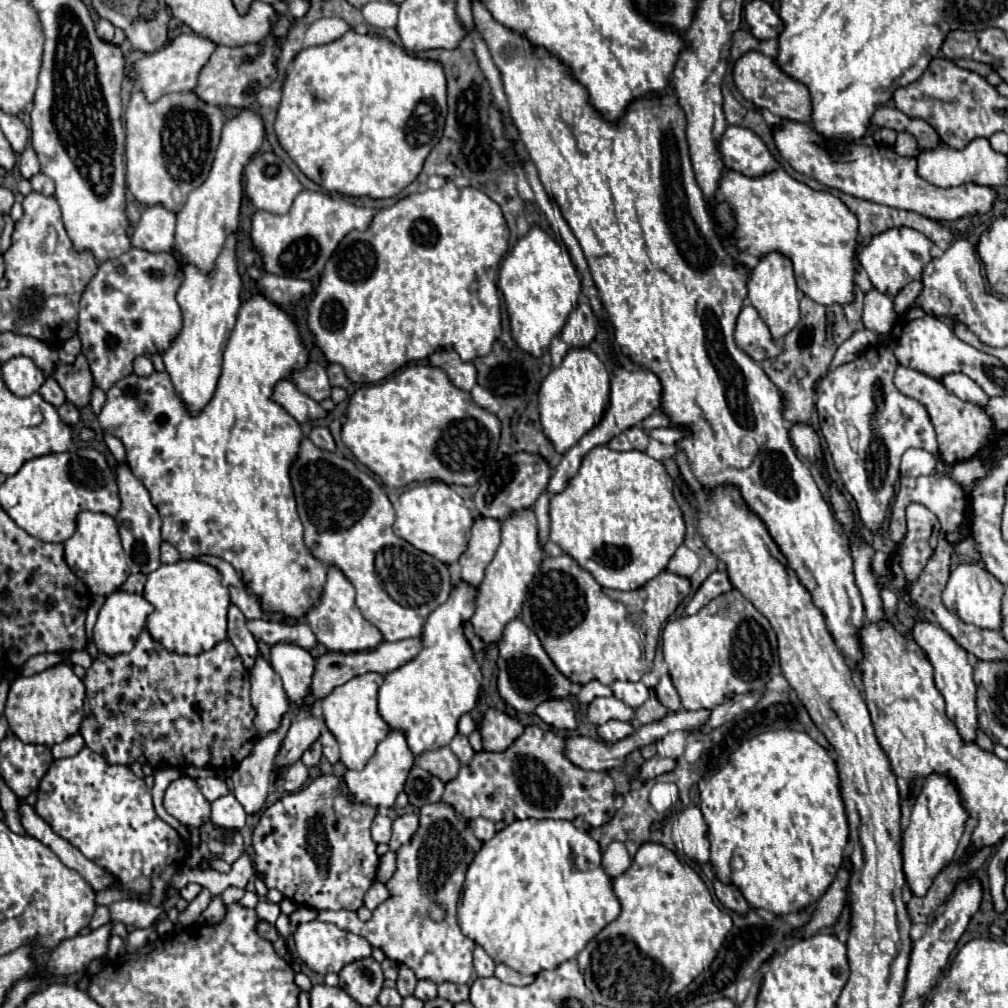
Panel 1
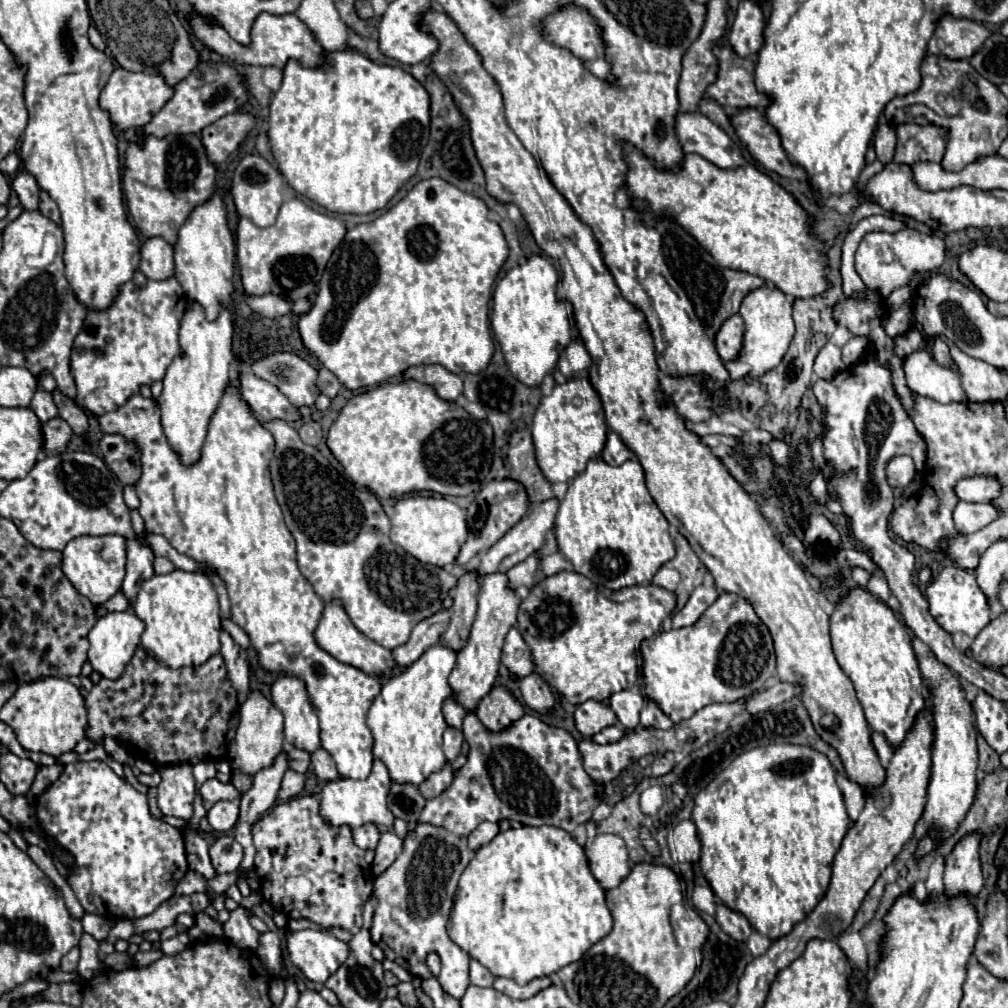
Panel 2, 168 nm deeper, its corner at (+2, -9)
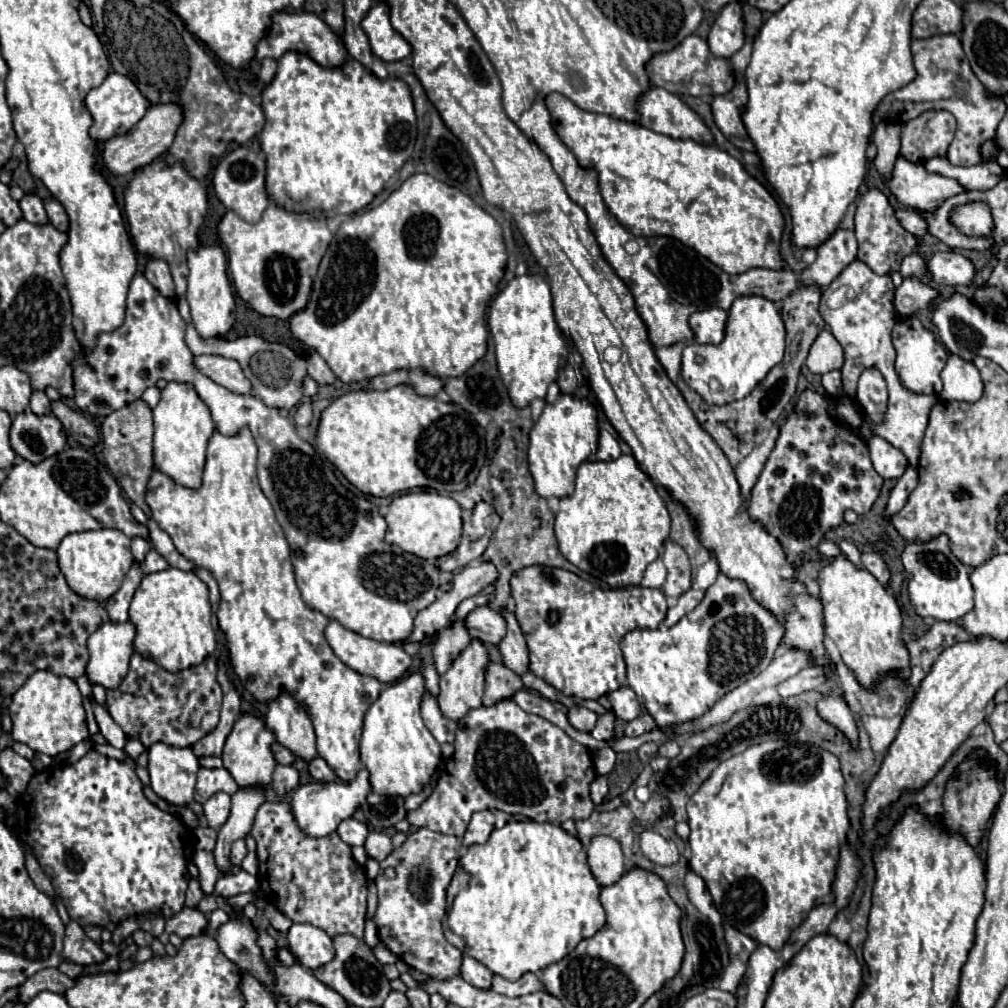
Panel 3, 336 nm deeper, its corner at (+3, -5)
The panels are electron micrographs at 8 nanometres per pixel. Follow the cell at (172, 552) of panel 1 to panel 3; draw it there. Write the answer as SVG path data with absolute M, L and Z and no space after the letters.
M149 550L147 552L147 556L145 556L145 574L151 574L151 572L161 572L161 570L165 570L169 564L167 564L167 560L163 560L163 556L159 556L159 552L155 552L155 550Z

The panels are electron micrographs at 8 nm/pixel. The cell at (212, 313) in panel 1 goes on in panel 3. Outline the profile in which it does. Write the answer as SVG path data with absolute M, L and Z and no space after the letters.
M169 382L161 390L161 400L153 410L153 422L155 422L155 436L153 436L155 466L167 476L171 476L175 482L187 488L199 488L205 466L207 440L215 430L207 404L199 398L197 390L191 384Z

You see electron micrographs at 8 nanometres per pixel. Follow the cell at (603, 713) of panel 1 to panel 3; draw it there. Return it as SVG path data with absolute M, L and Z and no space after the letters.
M577 704L577 706L569 708L567 718L569 718L569 722L571 722L577 730L591 732L591 730L595 728L595 724L597 724L597 718L599 718L599 716L597 716L593 710L589 710L589 708L585 708L585 706Z

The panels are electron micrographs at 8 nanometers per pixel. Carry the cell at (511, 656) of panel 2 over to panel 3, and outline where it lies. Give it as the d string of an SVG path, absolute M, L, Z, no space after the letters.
M489 606L473 610L465 618L465 624L473 638L479 638L479 640L495 644L495 646L499 646L507 634L505 618L499 612L493 612Z

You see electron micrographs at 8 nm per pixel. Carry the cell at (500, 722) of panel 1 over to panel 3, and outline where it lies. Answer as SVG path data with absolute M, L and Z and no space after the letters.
M489 662L485 672L483 706L493 706L501 700L511 700L519 690L523 690L523 682L519 676L515 676L515 672L511 672L503 664Z

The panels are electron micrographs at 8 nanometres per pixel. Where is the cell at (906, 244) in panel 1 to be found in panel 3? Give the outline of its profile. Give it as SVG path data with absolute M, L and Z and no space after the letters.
M867 190L859 202L857 202L857 214L855 214L855 234L859 242L859 254L857 258L865 262L873 272L891 276L893 272L899 272L901 260L909 254L913 254L919 246L917 238L911 236L907 230L899 226L895 220L895 212L887 200L887 196L881 190Z

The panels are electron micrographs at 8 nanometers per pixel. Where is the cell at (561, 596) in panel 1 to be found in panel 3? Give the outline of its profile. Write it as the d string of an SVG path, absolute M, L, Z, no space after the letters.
M523 568L515 580L511 580L513 600L515 600L515 616L525 634L529 646L529 670L561 690L565 696L575 696L581 700L597 700L621 686L627 684L625 660L621 654L621 638L635 628L657 628L667 614L665 594L657 588L643 586L627 586L627 588L609 588L603 590L581 576L561 570L561 568Z

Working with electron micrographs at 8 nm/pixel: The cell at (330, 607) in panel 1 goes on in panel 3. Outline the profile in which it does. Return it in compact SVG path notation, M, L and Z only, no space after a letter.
M331 620L325 628L325 638L329 642L329 646L333 648L333 652L337 654L337 658L341 662L345 662L349 668L353 668L359 674L367 674L377 678L381 684L393 684L395 680L399 680L411 666L411 658L409 654L395 644L387 644L387 642L377 642L371 638L365 638L357 632L351 632L347 628L343 628L339 622Z

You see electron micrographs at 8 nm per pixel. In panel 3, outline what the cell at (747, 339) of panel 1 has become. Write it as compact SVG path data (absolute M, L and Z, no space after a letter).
M709 308L703 312L695 312L689 324L699 344L721 344L725 338L727 312L721 308Z

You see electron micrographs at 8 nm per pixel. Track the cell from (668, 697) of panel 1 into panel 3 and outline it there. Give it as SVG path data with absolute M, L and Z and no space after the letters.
M643 712L643 714L639 714L635 720L631 720L631 722L627 724L625 736L641 736L641 734L651 732L651 730L655 730L655 728L657 728L657 724L655 724L653 716L651 716L649 712Z

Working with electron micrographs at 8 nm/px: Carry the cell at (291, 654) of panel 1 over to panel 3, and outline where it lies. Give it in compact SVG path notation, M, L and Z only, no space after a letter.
M281 692L275 700L269 702L265 722L275 732L277 742L289 748L295 756L303 760L311 760L317 756L311 718L289 692Z

